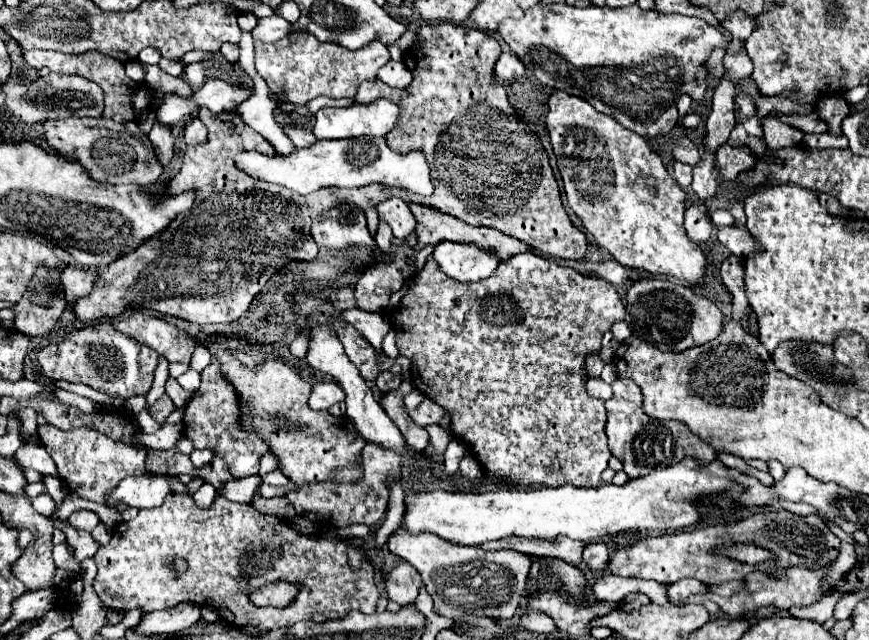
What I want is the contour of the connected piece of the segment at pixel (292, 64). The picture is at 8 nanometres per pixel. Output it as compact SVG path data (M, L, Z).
M305 31L289 33L273 45L261 45L255 41L255 55L257 71L267 81L269 89L279 97L281 103L295 103L299 115L311 115L305 109L305 103L319 95L333 99L353 97L357 93L357 85L361 81L373 81L381 65L391 59L381 41L373 41L373 45L365 45L359 51L349 51L337 43L321 43L317 37Z

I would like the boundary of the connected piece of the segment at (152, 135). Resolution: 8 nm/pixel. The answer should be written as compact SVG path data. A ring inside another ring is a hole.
M161 121L153 123L153 129L149 131L149 141L163 165L167 165L173 157L173 137L171 137L171 127L161 125Z

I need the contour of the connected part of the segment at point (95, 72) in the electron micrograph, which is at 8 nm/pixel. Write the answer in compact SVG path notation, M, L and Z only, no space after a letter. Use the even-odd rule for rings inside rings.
M29 51L25 53L25 61L27 65L35 67L35 69L41 69L41 67L49 67L49 71L55 71L55 73L67 73L67 75L81 75L89 81L95 81L103 91L105 91L105 115L107 119L113 119L113 121L135 121L139 117L141 111L149 109L149 97L143 95L141 99L137 99L137 89L147 89L145 85L137 85L135 81L131 81L127 75L125 75L125 69L123 69L123 63L105 55L105 53L99 53L99 51L85 51L81 55L65 55L65 53L55 53L55 51Z

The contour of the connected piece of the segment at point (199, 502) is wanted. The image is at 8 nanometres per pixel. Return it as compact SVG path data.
M203 483L195 493L191 493L191 499L195 501L197 507L209 507L215 497L217 497L217 491L209 483Z

